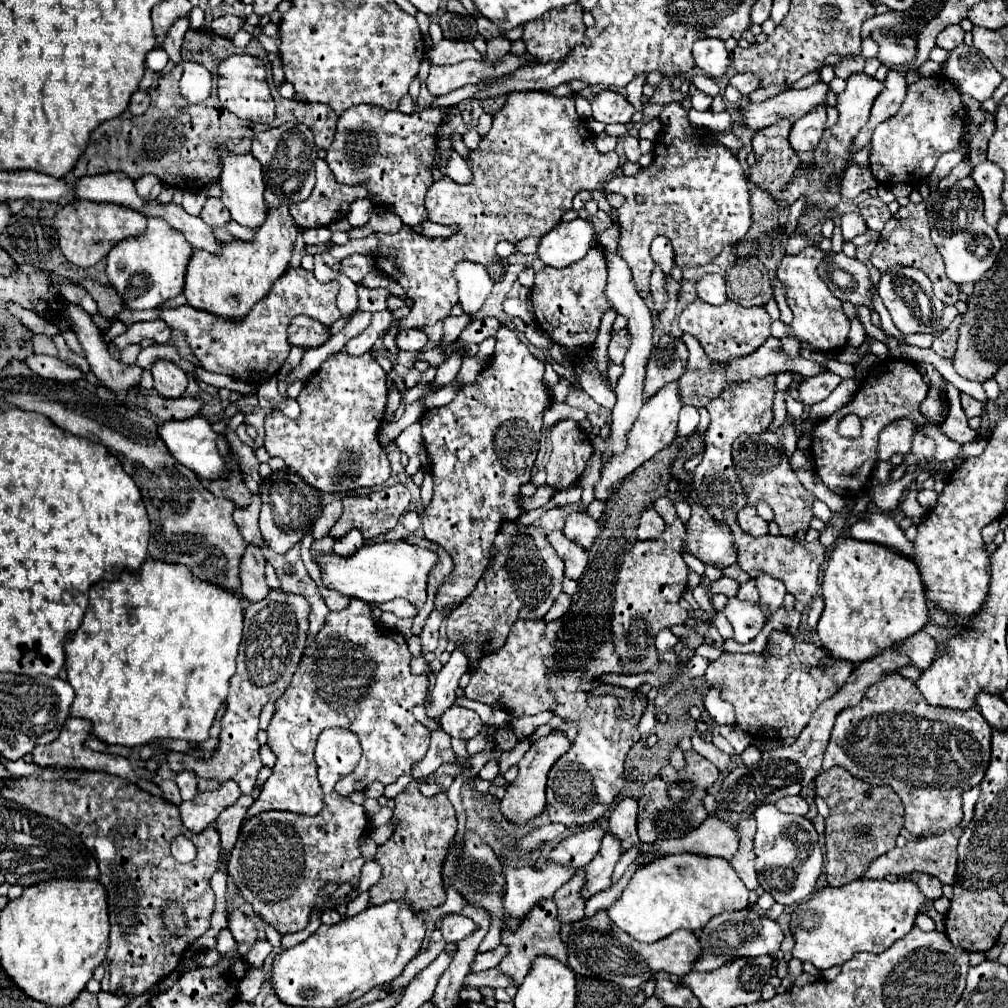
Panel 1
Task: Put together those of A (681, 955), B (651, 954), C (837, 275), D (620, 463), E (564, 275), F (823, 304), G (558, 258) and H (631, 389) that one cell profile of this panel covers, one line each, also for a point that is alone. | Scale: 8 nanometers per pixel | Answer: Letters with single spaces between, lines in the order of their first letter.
A B
C
D
E
F
G
H

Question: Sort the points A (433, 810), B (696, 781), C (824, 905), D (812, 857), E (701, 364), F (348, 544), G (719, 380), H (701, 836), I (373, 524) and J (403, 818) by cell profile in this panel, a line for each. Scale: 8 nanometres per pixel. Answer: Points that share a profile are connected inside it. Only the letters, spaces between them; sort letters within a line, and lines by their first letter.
A J
B
C
D
E G
F
H
I

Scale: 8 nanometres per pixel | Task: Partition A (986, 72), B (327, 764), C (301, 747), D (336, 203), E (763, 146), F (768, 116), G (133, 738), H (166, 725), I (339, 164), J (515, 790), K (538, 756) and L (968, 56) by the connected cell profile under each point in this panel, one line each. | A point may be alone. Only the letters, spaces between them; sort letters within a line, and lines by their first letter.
A L
B
C
D
E
F
G H
I
J K

